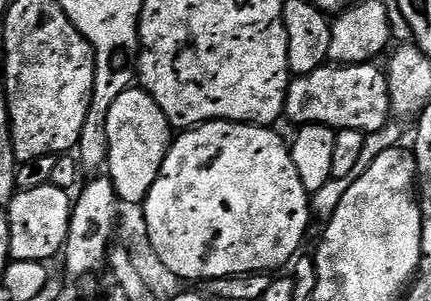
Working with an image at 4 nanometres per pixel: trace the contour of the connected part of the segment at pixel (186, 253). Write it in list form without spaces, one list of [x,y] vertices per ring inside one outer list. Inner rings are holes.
[[[203,122],[200,126],[183,129],[179,134],[182,135],[179,138],[177,135],[171,141],[170,150],[166,153],[164,164],[156,176],[156,184],[152,184],[146,201],[142,203],[144,216],[147,218],[146,235],[150,238],[152,248],[163,261],[165,268],[171,269],[181,280],[188,278],[209,280],[228,278],[231,274],[274,272],[277,266],[284,265],[286,261],[289,263],[299,253],[297,250],[302,246],[302,237],[310,226],[310,202],[312,202],[304,184],[300,184],[300,172],[296,172],[296,164],[292,164],[289,145],[285,141],[282,143],[281,136],[274,131],[274,128],[251,126],[249,122]]]

